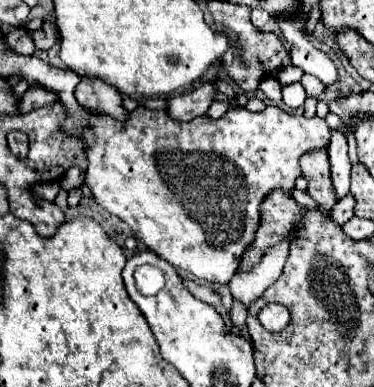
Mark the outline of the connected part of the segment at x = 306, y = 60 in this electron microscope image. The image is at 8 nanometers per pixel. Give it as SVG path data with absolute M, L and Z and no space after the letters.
M295 16L295 24L291 24L291 20L277 20L277 24L283 30L285 42L291 48L293 66L299 66L305 74L317 76L323 84L337 82L339 72L337 72L335 62L323 50L319 50L311 44L307 34L299 28L299 24L303 24L303 20L305 20L305 16Z

